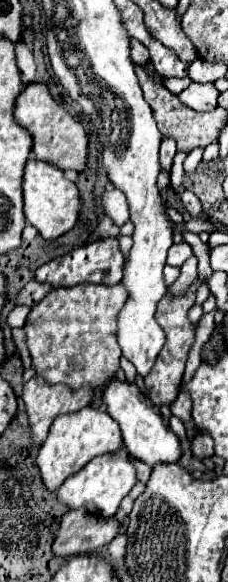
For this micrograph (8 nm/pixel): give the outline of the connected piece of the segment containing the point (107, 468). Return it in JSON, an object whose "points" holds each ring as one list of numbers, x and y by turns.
{"points":[[123,449,115,455,95,457,91,463,87,463,85,469,69,477,57,491,57,501,61,505,67,505,67,509,85,509,91,515,99,515,107,519,115,515,121,499,131,491,135,483,137,483,135,467,127,461,127,451]]}

